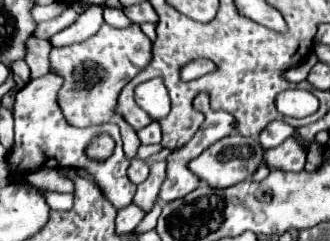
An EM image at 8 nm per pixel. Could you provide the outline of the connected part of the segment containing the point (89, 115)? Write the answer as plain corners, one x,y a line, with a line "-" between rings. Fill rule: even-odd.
102,25
96,35
92,35
88,41
60,47
50,51
50,71
62,77
64,85
58,93
58,105
66,117
66,121
74,127
88,127
98,123
116,123
120,127
120,135
124,141
124,153
134,163
134,167
128,169
128,177
132,183
140,185
148,177
148,165
144,161
136,159
136,149
140,147
140,141
134,133
134,129
116,113
116,101
122,91
122,87
138,75
148,61
152,59
152,43
142,33
140,25
130,25
124,29
116,29
110,25

